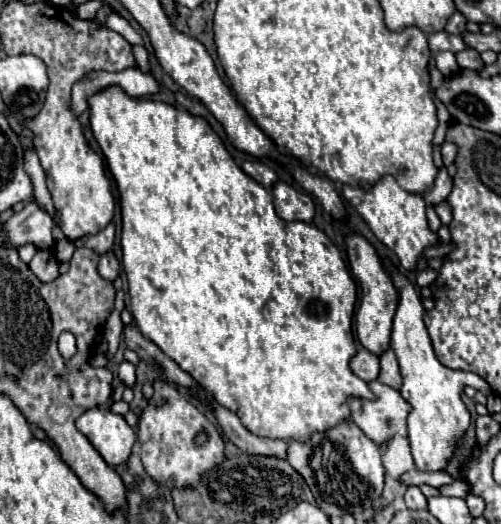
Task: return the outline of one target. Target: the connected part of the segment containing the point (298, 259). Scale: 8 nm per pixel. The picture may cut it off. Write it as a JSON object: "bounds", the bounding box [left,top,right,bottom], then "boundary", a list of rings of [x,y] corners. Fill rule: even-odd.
{"bounds":[88,86,374,442],"boundary":[[[112,86],[112,88],[106,88],[94,96],[88,98],[88,104],[90,104],[90,126],[92,126],[92,132],[108,160],[108,166],[110,166],[110,172],[118,184],[118,190],[120,190],[120,206],[122,206],[122,266],[124,266],[124,272],[128,276],[128,294],[130,294],[130,312],[134,312],[134,320],[140,328],[140,332],[152,340],[166,356],[174,358],[174,362],[178,362],[178,366],[182,366],[182,370],[186,370],[220,406],[228,408],[230,412],[238,414],[238,418],[242,420],[242,424],[252,432],[252,434],[258,434],[262,438],[278,438],[278,440],[290,440],[290,438],[298,438],[298,442],[306,442],[306,438],[310,438],[310,434],[318,432],[318,430],[330,430],[330,426],[338,426],[338,422],[342,422],[342,418],[350,418],[350,406],[348,406],[348,398],[374,398],[374,392],[368,388],[368,384],[358,378],[352,370],[350,370],[350,360],[354,358],[356,354],[356,344],[354,344],[354,336],[352,336],[352,316],[354,316],[354,306],[356,306],[356,282],[354,278],[350,276],[338,248],[326,238],[326,234],[306,222],[286,222],[282,218],[278,218],[276,210],[274,210],[274,204],[272,204],[272,194],[270,190],[266,190],[262,184],[254,182],[254,178],[250,178],[234,160],[232,156],[228,154],[226,146],[222,144],[222,140],[218,138],[216,132],[212,132],[212,128],[208,126],[208,122],[200,116],[192,116],[188,114],[186,110],[178,110],[170,104],[164,104],[164,102],[152,102],[152,100],[136,100],[136,98],[130,98],[126,96],[118,86]]]}

